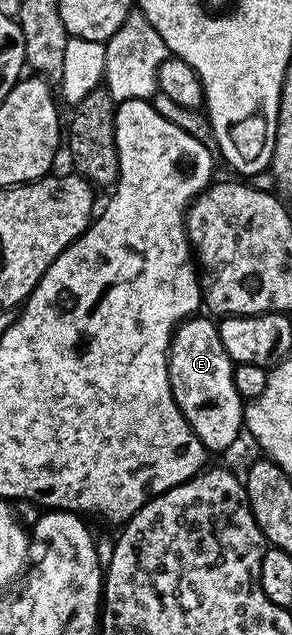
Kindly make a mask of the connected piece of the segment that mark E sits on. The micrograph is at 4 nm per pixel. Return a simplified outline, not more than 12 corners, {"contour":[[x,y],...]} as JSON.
{"contour":[[209,316],[170,341],[176,407],[211,454],[244,433],[234,360]]}

